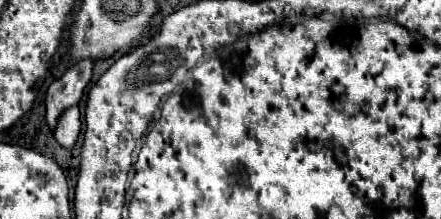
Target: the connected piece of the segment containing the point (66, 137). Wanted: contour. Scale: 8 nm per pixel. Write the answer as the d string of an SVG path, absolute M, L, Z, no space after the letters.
M73 106L59 116L59 122L55 126L55 138L61 146L73 148L73 144L77 142L79 130L81 130L81 114L79 114L79 108Z

